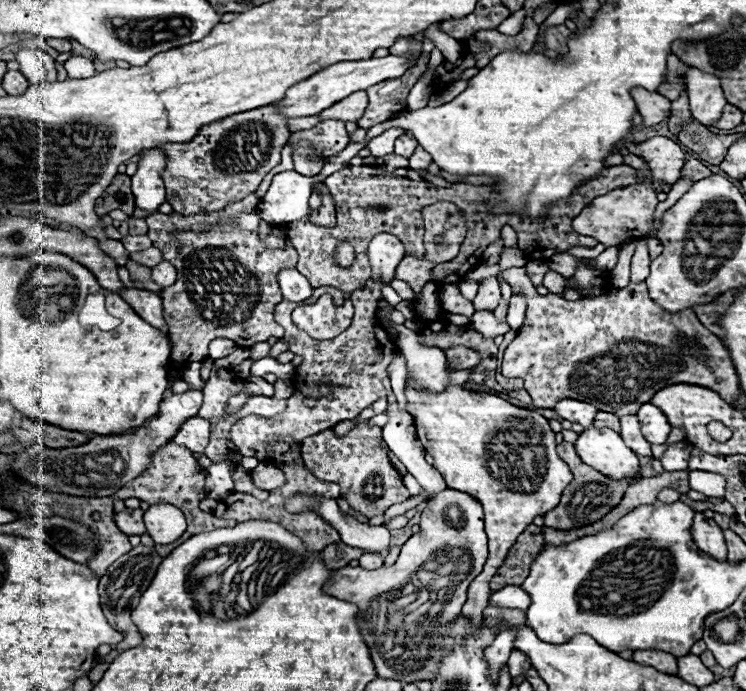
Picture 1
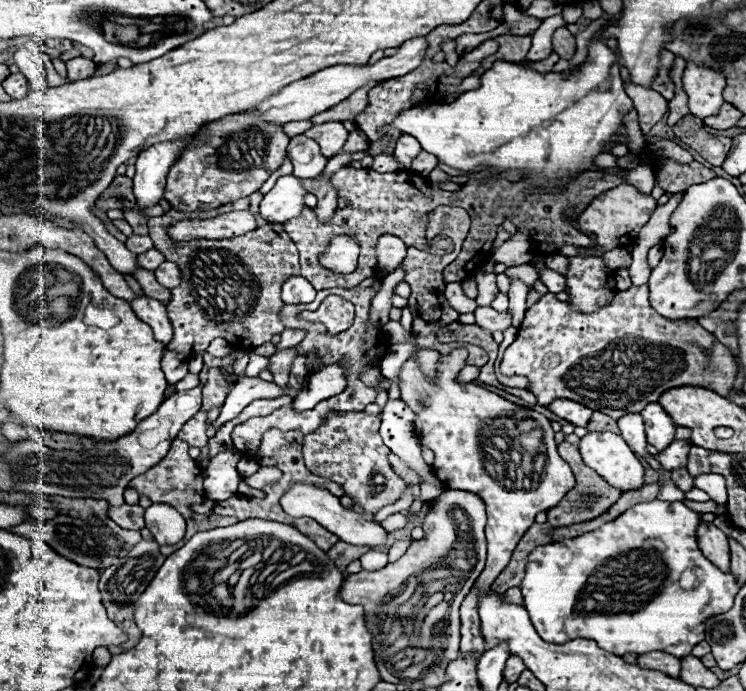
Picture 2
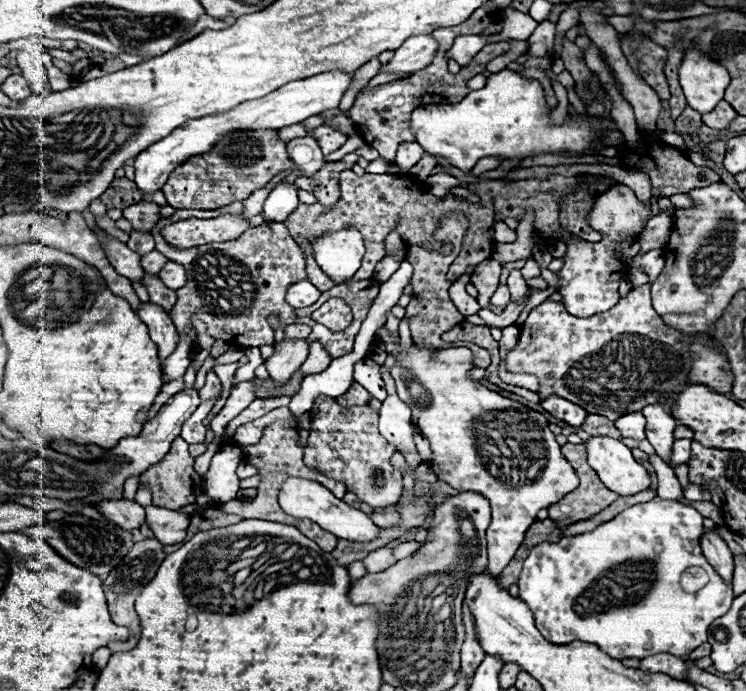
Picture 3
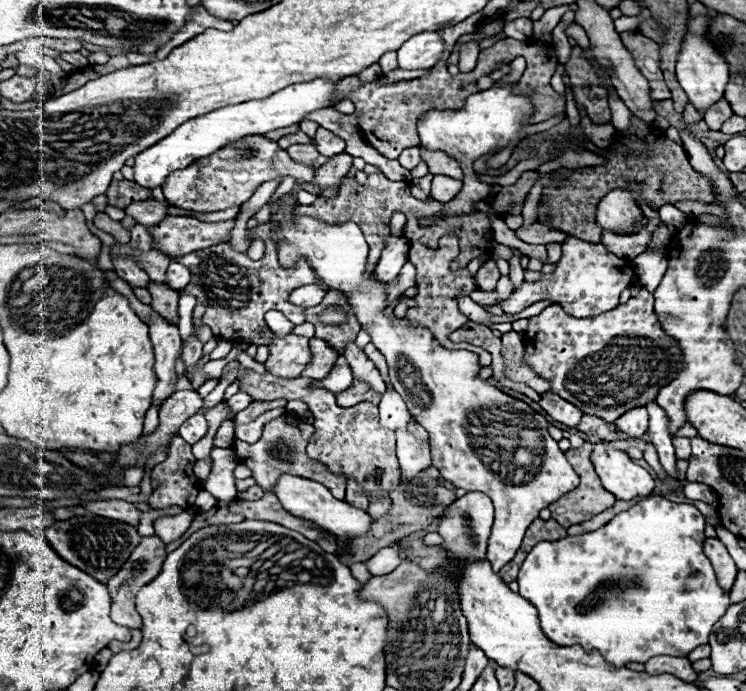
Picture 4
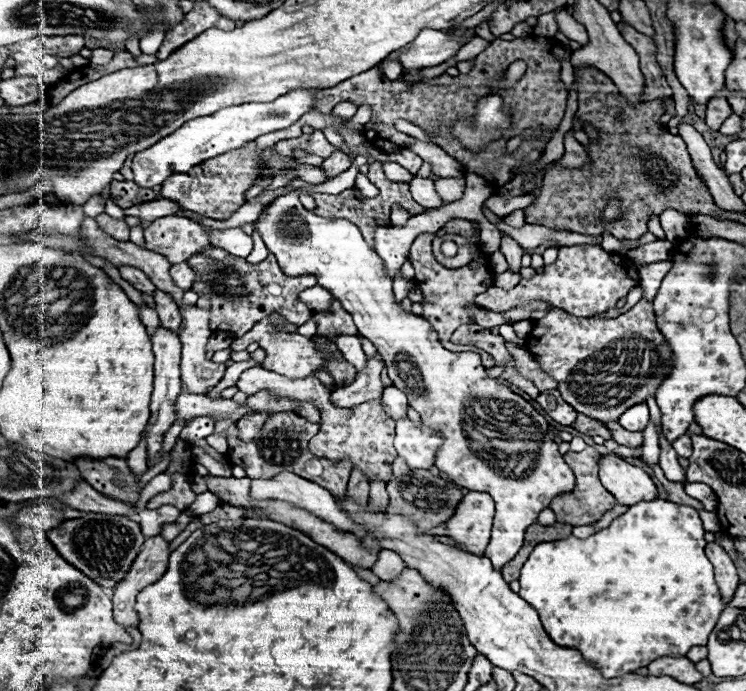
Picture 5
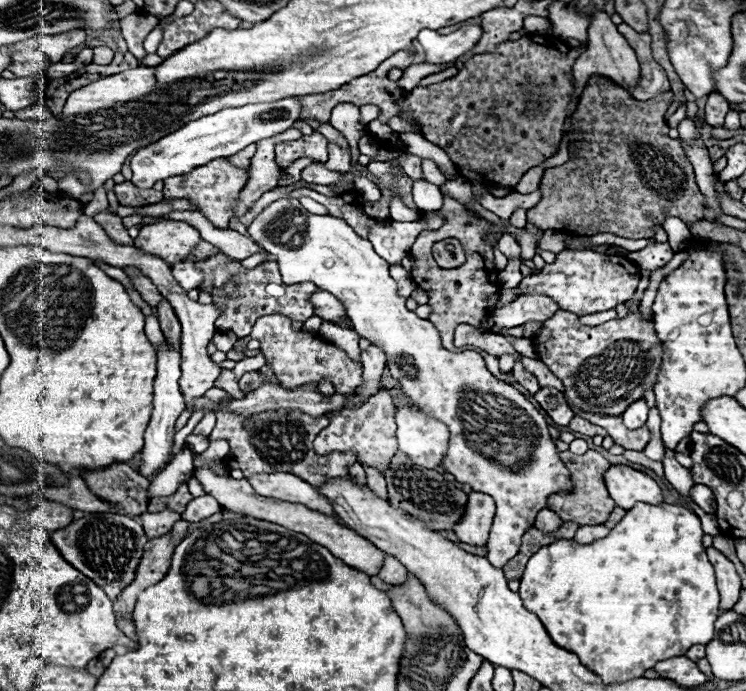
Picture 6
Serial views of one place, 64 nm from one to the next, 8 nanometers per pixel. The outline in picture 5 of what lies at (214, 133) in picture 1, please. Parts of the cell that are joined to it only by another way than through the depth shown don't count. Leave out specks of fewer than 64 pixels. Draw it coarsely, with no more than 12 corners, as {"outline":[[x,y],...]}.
{"outline":[[250,140],[168,176],[162,196],[222,220],[246,202],[262,170],[294,170],[310,184],[322,168],[296,164]]}

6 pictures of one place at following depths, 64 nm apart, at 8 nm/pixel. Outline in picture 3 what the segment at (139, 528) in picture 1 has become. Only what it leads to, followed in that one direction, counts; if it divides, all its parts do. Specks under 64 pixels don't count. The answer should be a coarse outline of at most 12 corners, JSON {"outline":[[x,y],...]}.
{"outline":[[132,500],[100,504],[114,524],[134,530],[144,522],[144,508]]}

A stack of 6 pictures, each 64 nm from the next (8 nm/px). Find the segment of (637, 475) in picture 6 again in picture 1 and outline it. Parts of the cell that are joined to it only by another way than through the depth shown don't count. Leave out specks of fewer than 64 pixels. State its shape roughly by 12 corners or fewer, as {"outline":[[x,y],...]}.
{"outline":[[586,428],[574,444],[610,478],[638,472],[636,454],[610,428]]}

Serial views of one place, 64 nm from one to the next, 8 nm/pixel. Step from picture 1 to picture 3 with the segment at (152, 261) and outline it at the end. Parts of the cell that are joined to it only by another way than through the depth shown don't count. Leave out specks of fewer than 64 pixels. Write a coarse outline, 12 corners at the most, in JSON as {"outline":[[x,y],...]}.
{"outline":[[152,250],[140,258],[144,272],[160,272],[166,256]]}

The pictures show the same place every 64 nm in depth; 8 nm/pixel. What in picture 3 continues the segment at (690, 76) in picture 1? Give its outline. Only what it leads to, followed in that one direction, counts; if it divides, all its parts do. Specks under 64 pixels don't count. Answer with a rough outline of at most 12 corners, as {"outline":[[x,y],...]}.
{"outline":[[698,50],[678,76],[688,106],[712,112],[730,84],[726,68]]}

